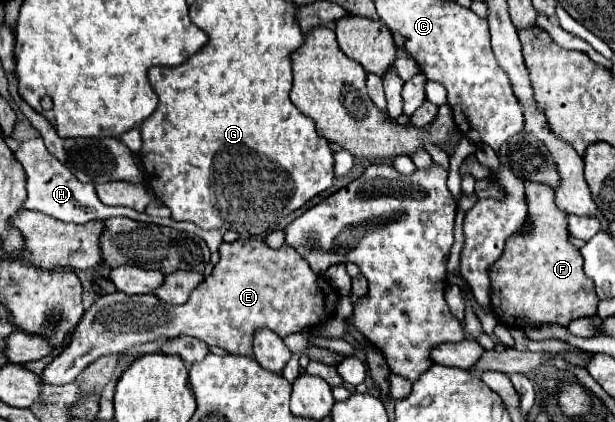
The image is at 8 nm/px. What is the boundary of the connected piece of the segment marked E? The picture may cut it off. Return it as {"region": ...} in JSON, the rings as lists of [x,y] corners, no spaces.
{"region":[[[239,238],[235,242],[223,242],[221,260],[215,264],[209,278],[195,288],[191,298],[185,304],[169,304],[157,298],[155,294],[141,294],[141,296],[127,296],[123,292],[107,294],[95,300],[95,304],[85,312],[83,320],[79,322],[71,344],[61,350],[61,354],[43,370],[41,378],[45,384],[67,384],[75,380],[75,376],[105,354],[125,354],[127,350],[153,342],[153,340],[171,340],[179,336],[193,336],[203,340],[209,346],[219,346],[229,354],[253,356],[253,334],[261,328],[273,330],[277,336],[285,338],[295,332],[303,332],[309,326],[317,326],[327,322],[339,302],[339,294],[331,288],[331,284],[321,276],[315,274],[309,264],[295,252],[291,246],[283,244],[279,250],[269,248],[263,238]]]}

